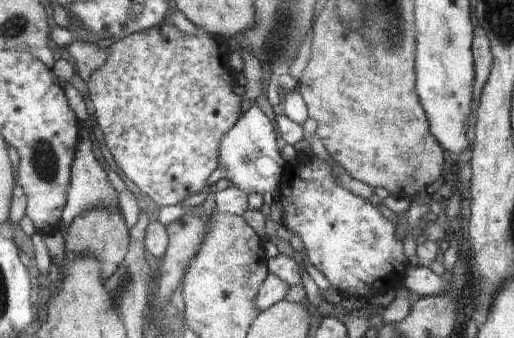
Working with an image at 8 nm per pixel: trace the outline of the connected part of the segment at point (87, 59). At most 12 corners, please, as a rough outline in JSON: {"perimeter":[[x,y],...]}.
{"perimeter":[[74,40],[68,50],[87,82],[105,64],[108,48]]}

